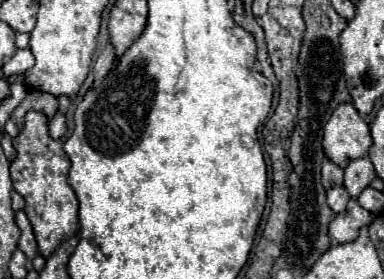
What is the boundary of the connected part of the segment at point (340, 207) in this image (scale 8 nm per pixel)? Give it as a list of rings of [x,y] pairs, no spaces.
[[[340,186],[340,188],[330,188],[330,190],[328,190],[328,206],[332,208],[332,212],[336,212],[336,214],[344,212],[348,200],[350,200],[350,196],[348,196],[348,192],[346,192],[344,186]]]

